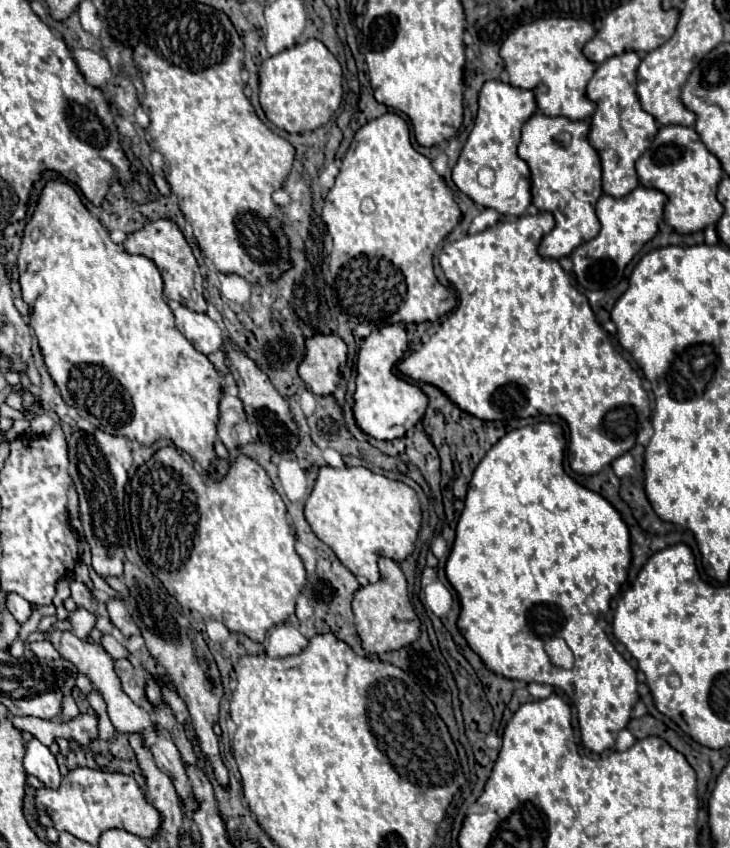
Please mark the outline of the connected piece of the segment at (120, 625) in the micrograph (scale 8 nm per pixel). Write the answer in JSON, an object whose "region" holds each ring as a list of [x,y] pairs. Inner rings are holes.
{"region":[[[109,598],[105,606],[107,606],[111,622],[117,626],[117,630],[123,636],[135,636],[135,634],[139,634],[139,628],[135,626],[135,622],[133,622],[133,618],[131,618],[131,614],[129,614],[129,610],[127,610],[127,606],[125,606],[123,600]]]}

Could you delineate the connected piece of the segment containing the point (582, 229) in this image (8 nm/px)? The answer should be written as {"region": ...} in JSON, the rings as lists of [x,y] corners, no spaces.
{"region":[[[535,112],[521,132],[519,158],[527,162],[531,172],[533,204],[541,212],[555,216],[555,228],[541,240],[539,256],[559,260],[569,256],[581,242],[597,236],[599,222],[595,216],[595,202],[603,194],[599,156],[587,140],[589,124],[571,122],[567,118],[549,118]]]}

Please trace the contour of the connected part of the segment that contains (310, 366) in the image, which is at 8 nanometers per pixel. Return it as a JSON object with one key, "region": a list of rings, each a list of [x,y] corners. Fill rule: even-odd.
{"region":[[[315,334],[305,340],[305,358],[299,364],[299,376],[313,394],[331,394],[341,378],[341,368],[347,360],[347,346],[337,334]]]}

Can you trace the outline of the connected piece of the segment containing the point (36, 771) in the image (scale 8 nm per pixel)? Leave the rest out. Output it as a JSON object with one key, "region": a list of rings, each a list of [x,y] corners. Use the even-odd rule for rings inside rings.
{"region":[[[37,738],[25,744],[25,772],[39,778],[47,788],[57,788],[61,782],[61,772],[55,754],[49,746],[41,744]]]}

